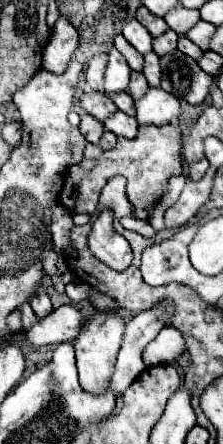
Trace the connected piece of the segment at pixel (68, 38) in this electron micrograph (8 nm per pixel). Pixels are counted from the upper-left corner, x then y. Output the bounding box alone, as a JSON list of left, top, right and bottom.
[42,18,78,74]

